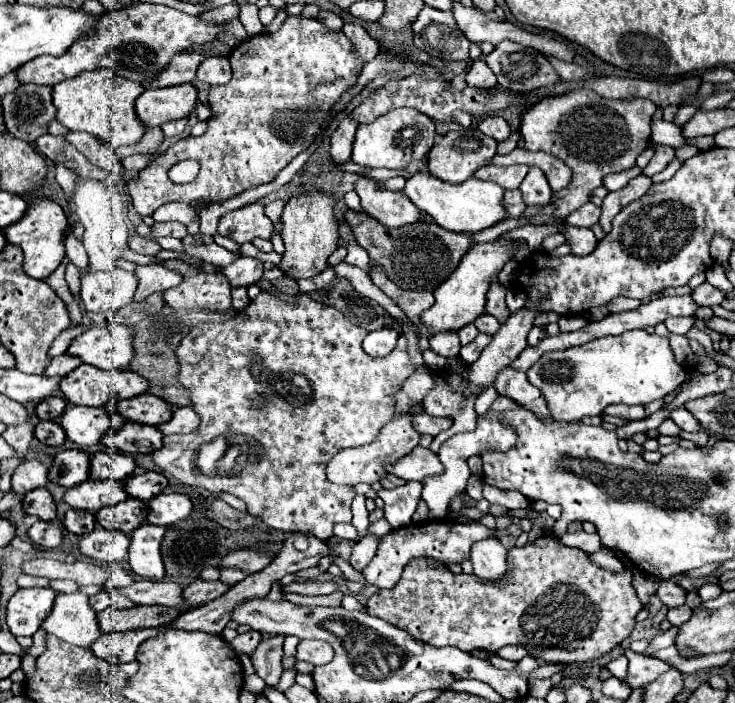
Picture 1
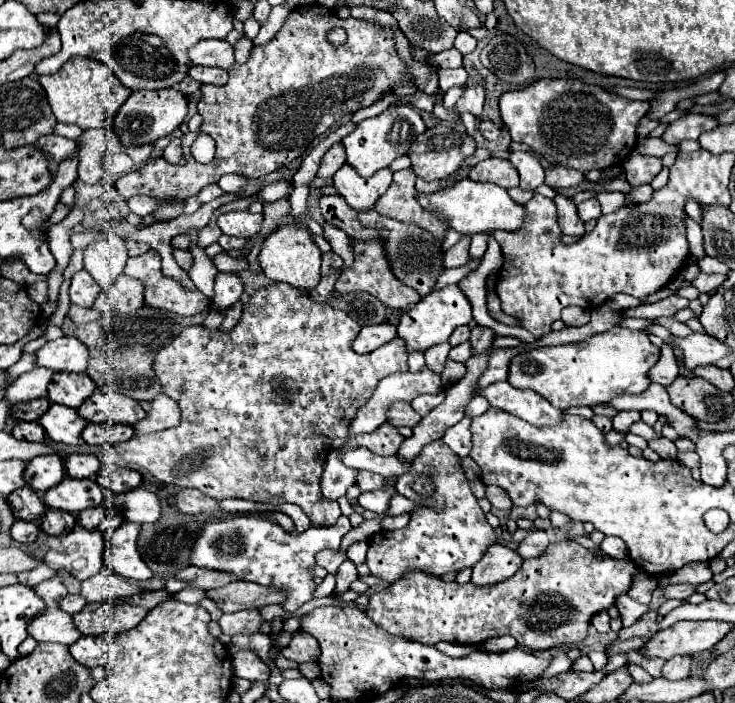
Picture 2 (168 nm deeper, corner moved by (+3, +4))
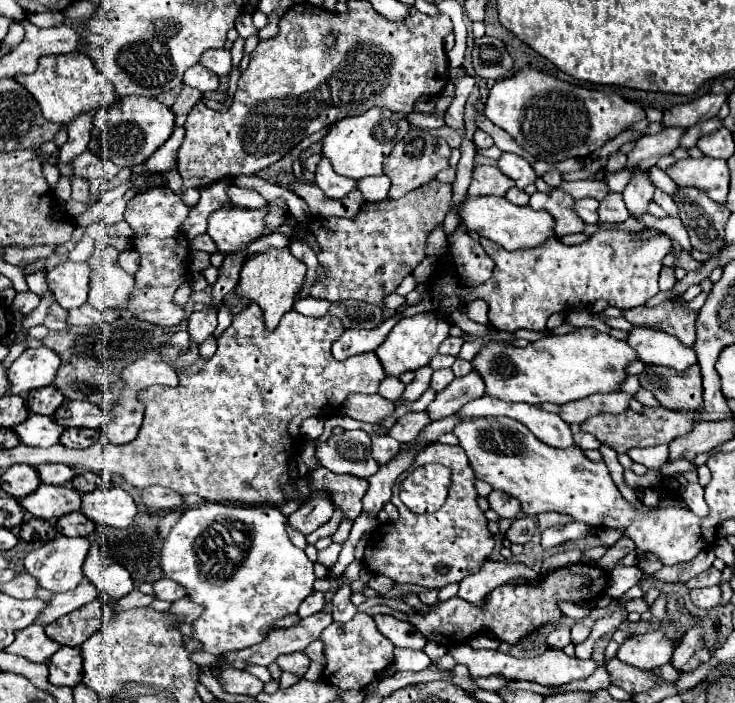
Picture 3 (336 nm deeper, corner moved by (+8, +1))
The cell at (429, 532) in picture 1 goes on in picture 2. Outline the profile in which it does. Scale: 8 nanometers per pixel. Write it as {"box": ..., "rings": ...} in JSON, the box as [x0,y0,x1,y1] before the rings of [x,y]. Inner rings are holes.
{"box":[367,440,497,582],"rings":[[[441,440],[431,442],[425,446],[425,450],[413,460],[411,470],[403,474],[395,490],[401,496],[407,496],[421,504],[421,508],[411,512],[411,520],[401,530],[381,530],[369,538],[369,550],[367,550],[367,566],[371,568],[371,574],[385,580],[395,582],[403,578],[409,572],[425,572],[433,576],[443,576],[449,572],[461,572],[463,568],[473,568],[477,560],[487,552],[489,546],[497,542],[495,530],[487,524],[485,512],[479,508],[477,498],[471,492],[469,480],[465,478],[461,458]],[[433,472],[433,482],[437,486],[437,492],[429,498],[417,500],[413,498],[411,482],[419,474]]]}

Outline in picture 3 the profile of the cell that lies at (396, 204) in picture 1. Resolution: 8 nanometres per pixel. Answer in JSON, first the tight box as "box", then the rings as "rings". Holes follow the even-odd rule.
{"box":[314,157,358,199],"rings":[[[322,157],[322,161],[318,163],[318,169],[316,169],[316,181],[314,181],[328,197],[332,199],[340,199],[340,197],[346,197],[348,193],[356,191],[358,189],[358,183],[348,179],[348,177],[342,177],[338,175],[330,161],[326,157]]]}

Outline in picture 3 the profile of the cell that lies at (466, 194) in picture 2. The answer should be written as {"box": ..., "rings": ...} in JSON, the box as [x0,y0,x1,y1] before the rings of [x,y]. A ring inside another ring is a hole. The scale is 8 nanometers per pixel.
{"box":[458,197,554,251],"rings":[[[466,197],[458,205],[458,213],[466,231],[476,231],[480,237],[488,237],[508,251],[536,247],[554,233],[554,219],[548,211],[534,211],[528,205],[512,205],[506,197]]]}

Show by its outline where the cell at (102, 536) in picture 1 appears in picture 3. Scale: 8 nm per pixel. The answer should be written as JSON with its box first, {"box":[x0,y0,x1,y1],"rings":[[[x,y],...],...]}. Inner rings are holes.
{"box":[24,533,90,593],"rings":[[[60,533],[60,535],[56,535],[56,539],[48,541],[40,549],[30,551],[24,559],[24,567],[26,567],[26,573],[30,573],[32,577],[38,579],[40,587],[50,589],[54,593],[64,593],[82,583],[82,579],[84,579],[82,565],[84,565],[84,557],[88,555],[88,549],[90,549],[90,541],[86,537],[72,539],[72,537],[64,537]]]}

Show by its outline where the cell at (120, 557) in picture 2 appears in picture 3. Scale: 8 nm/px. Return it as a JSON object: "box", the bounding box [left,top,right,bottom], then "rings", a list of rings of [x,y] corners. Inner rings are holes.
{"box":[84,545,134,601],"rings":[[[92,545],[84,561],[84,575],[98,587],[100,593],[114,601],[128,595],[134,589],[132,575],[124,567],[120,567],[120,563],[106,559],[100,553],[100,549],[96,549],[96,545]]]}

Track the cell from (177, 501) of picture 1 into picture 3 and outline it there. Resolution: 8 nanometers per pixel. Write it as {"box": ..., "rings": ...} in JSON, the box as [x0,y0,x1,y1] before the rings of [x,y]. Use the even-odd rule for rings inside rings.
{"box":[82,489,138,527],"rings":[[[96,489],[92,493],[82,495],[82,509],[86,517],[92,517],[98,523],[108,527],[128,527],[132,525],[138,505],[134,503],[132,495],[124,489]]]}

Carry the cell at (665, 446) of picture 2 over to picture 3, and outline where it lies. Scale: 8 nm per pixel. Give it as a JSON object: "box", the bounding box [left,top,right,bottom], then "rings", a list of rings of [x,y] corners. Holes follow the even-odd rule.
{"box":[582,407,694,453],"rings":[[[646,407],[644,413],[634,413],[632,409],[620,415],[604,413],[604,415],[590,417],[588,421],[582,423],[582,431],[596,435],[602,443],[608,443],[618,453],[626,453],[632,447],[654,447],[660,443],[670,443],[672,439],[686,435],[692,427],[694,427],[694,413],[678,413],[678,411],[670,411],[664,407],[658,407],[658,409]]]}

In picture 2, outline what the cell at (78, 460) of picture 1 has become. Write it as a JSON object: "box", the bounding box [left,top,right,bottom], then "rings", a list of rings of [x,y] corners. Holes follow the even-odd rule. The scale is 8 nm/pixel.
{"box":[23,456,65,492],"rings":[[[37,456],[27,462],[23,480],[37,492],[45,492],[53,488],[59,480],[65,478],[65,470],[61,470],[61,458],[57,456]]]}

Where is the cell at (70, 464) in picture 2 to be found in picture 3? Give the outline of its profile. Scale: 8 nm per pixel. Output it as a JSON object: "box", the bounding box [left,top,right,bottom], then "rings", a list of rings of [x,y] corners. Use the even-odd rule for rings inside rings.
{"box":[36,463,76,485],"rings":[[[44,463],[36,467],[40,481],[48,483],[48,485],[62,485],[62,483],[70,483],[76,477],[76,471],[68,465],[60,465],[60,463]]]}

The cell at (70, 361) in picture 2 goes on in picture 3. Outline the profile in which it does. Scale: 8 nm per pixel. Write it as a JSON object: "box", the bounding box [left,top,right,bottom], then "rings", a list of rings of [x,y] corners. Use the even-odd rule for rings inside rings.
{"box":[8,347,60,395],"rings":[[[48,347],[26,349],[10,367],[8,379],[12,381],[12,393],[20,395],[44,385],[50,385],[58,373],[60,355]]]}

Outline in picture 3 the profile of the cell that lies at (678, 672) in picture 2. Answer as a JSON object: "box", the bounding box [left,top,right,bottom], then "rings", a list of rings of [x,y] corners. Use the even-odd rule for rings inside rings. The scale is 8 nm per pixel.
{"box":[672,629,704,671],"rings":[[[700,629],[688,631],[688,633],[682,637],[682,641],[680,641],[680,645],[676,647],[676,651],[674,651],[674,657],[672,657],[674,669],[676,669],[676,671],[682,671],[682,667],[688,663],[688,659],[690,659],[698,649],[702,649],[702,647],[704,647],[702,631],[700,631]]]}

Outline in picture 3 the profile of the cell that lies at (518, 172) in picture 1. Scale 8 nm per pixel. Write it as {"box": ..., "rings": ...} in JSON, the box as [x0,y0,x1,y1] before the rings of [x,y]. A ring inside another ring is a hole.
{"box":[468,165,514,197],"rings":[[[480,165],[472,171],[472,183],[468,189],[470,197],[478,195],[506,195],[508,189],[514,187],[514,181],[500,173],[496,167]]]}

